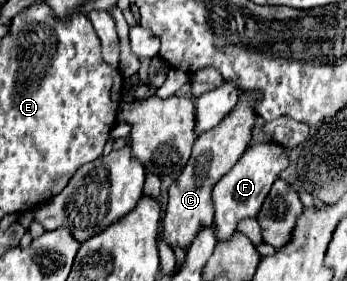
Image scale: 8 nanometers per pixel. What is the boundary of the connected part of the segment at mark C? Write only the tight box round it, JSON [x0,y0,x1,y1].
[161,96,255,250]

